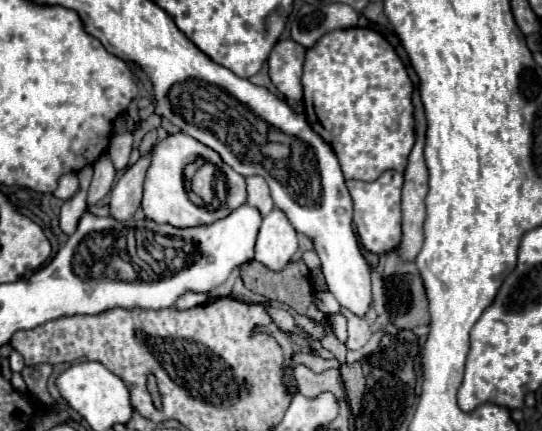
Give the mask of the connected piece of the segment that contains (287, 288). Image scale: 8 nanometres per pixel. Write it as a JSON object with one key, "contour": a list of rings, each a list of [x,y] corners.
{"contour":[[[291,261],[283,271],[269,271],[265,265],[255,265],[249,271],[249,263],[245,263],[241,267],[241,279],[253,293],[307,313],[305,309],[313,305],[313,285],[299,263],[303,261]]]}

